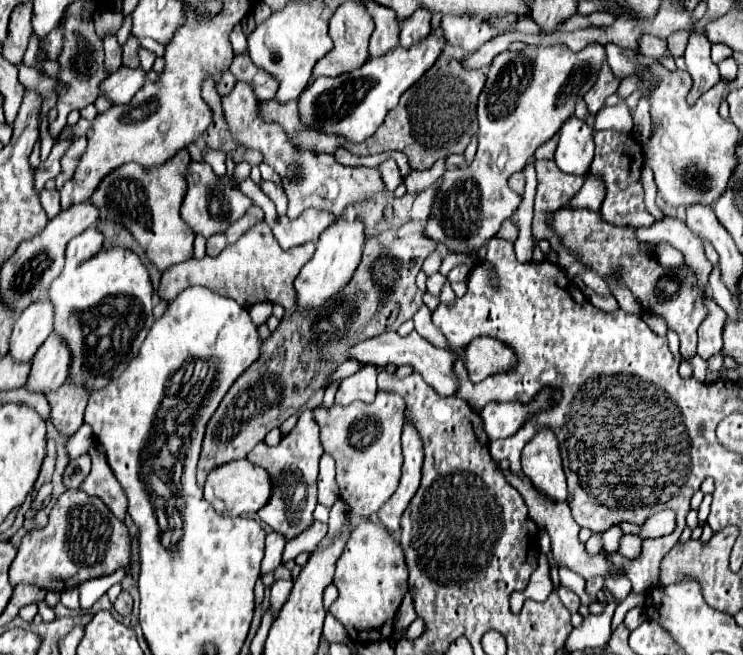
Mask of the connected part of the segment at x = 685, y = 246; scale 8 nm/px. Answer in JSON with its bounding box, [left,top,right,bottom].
[634,216,712,292]

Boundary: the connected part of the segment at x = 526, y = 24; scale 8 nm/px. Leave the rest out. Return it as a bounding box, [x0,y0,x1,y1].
[516,16,540,34]

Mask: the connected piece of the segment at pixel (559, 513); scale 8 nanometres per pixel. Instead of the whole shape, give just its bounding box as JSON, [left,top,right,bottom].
[504,470,620,580]

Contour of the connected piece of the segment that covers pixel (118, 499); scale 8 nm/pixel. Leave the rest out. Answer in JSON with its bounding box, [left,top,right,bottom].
[80,444,128,520]

